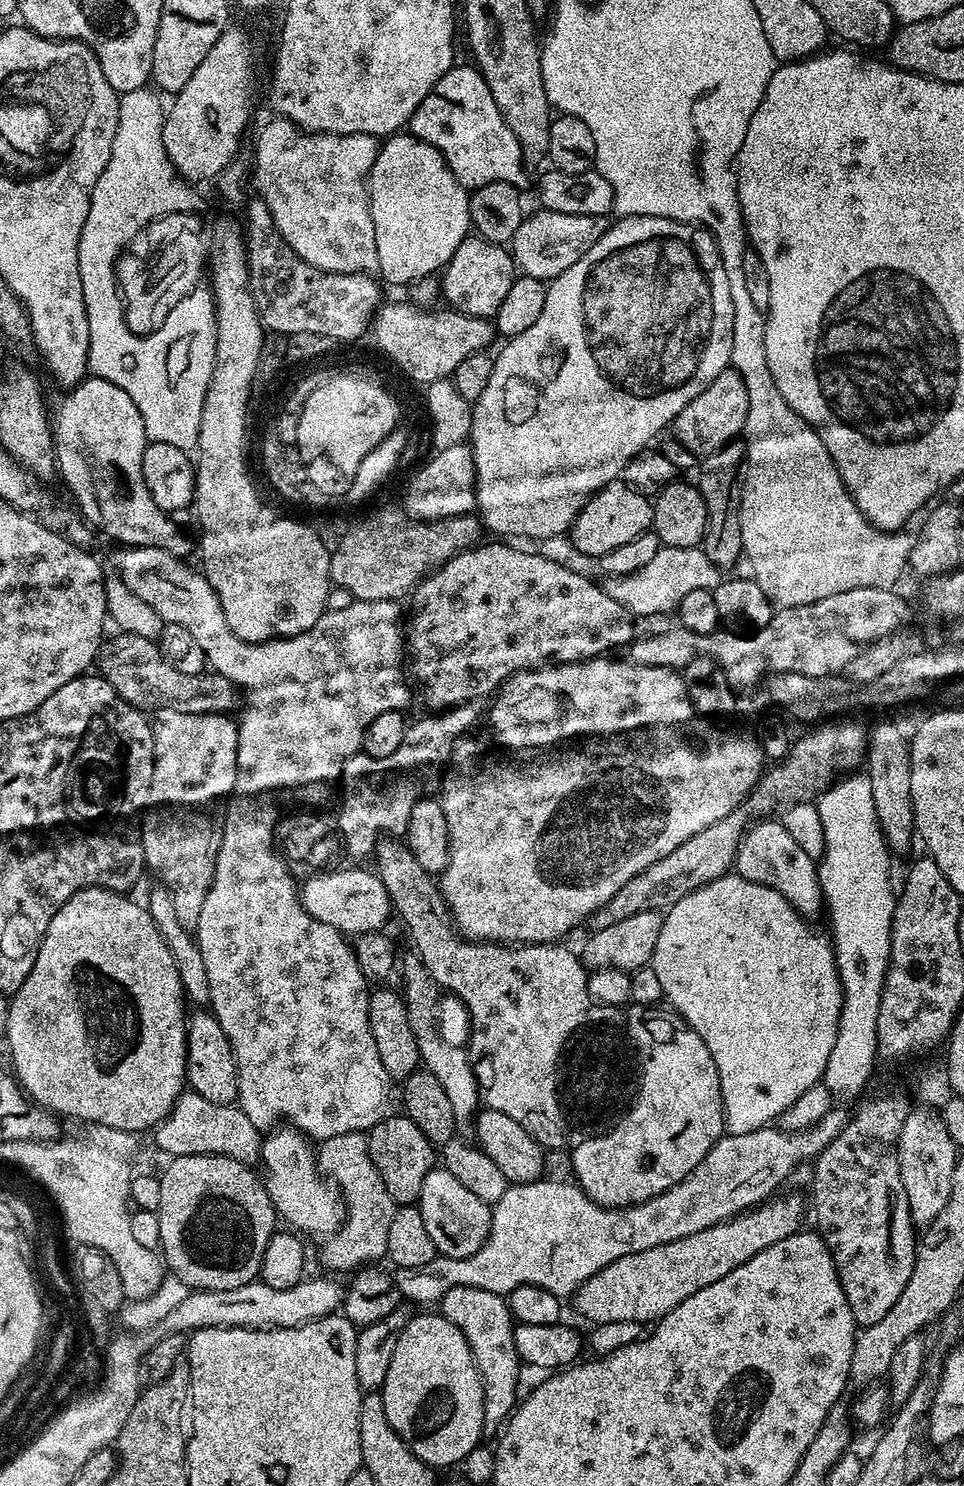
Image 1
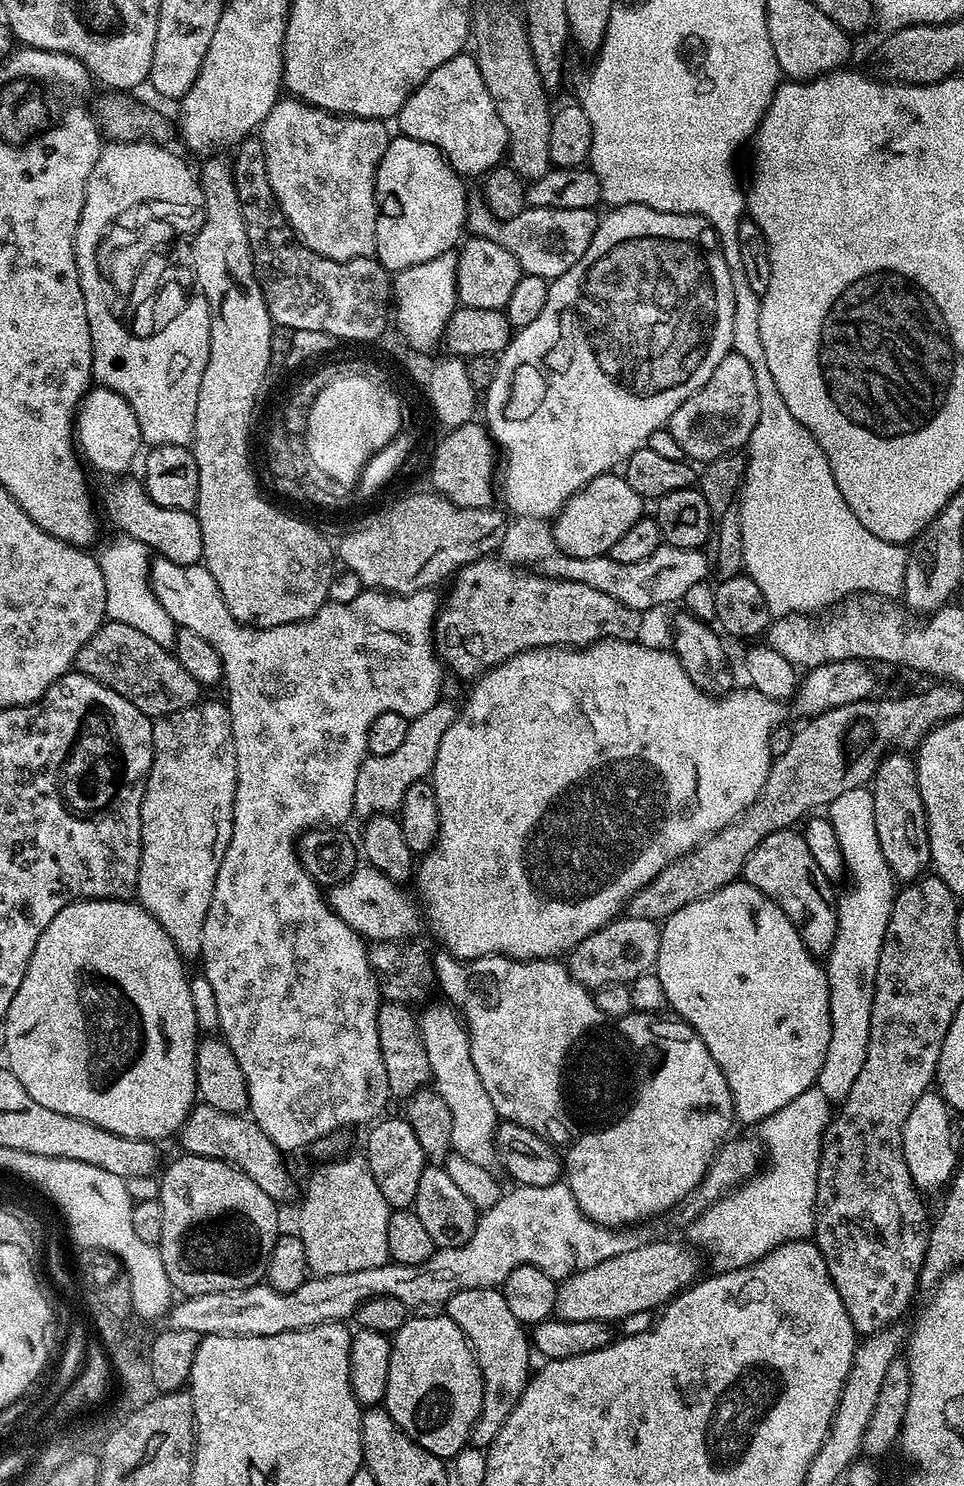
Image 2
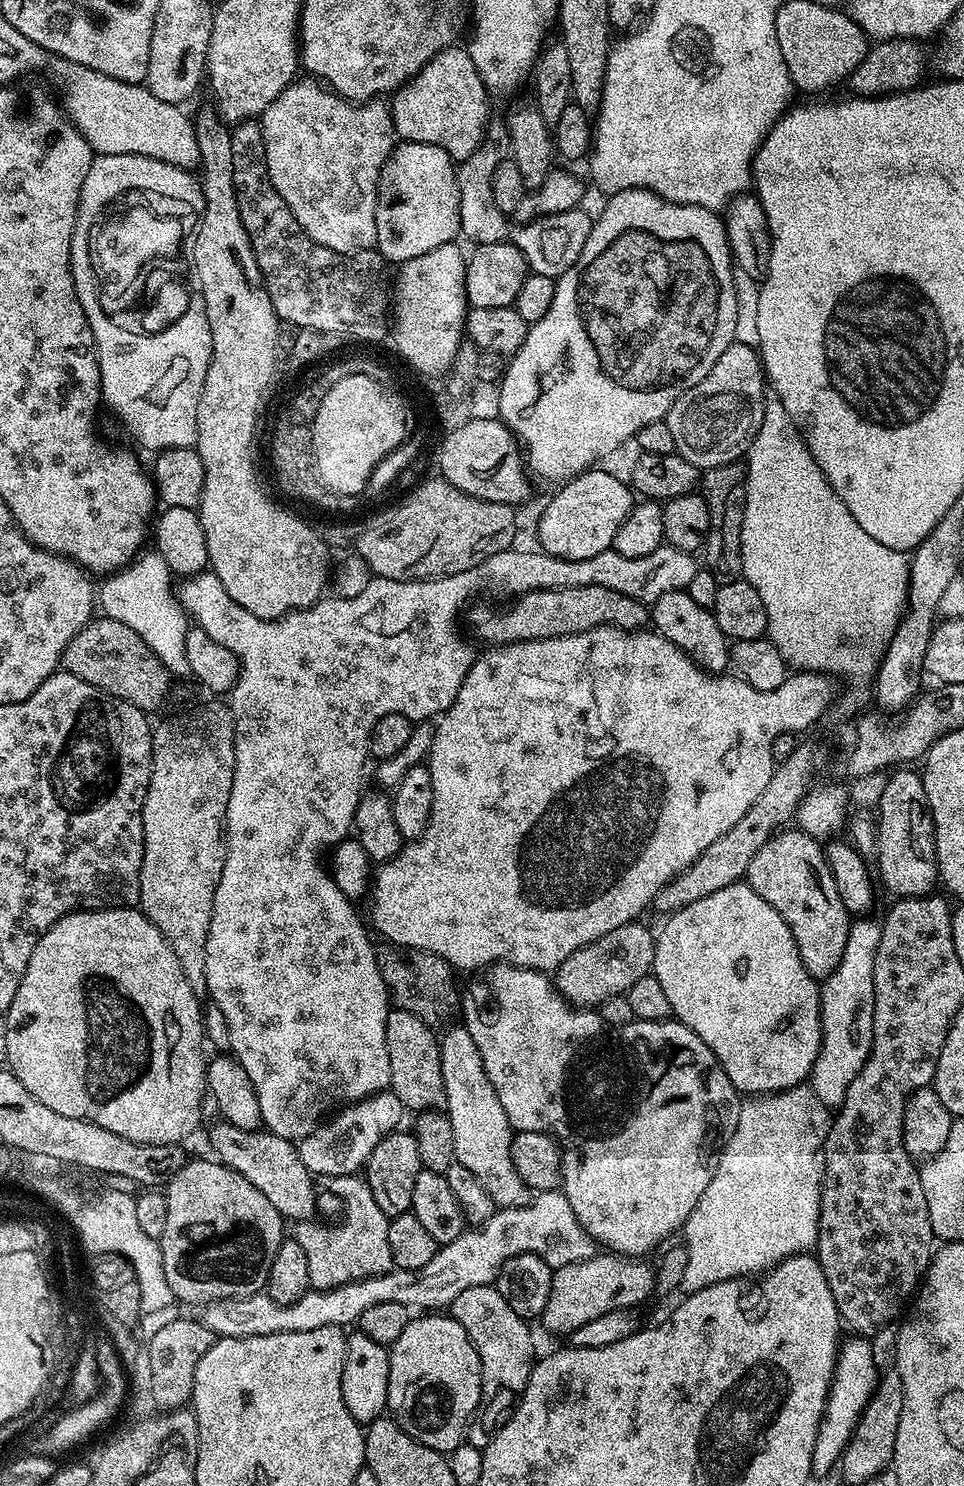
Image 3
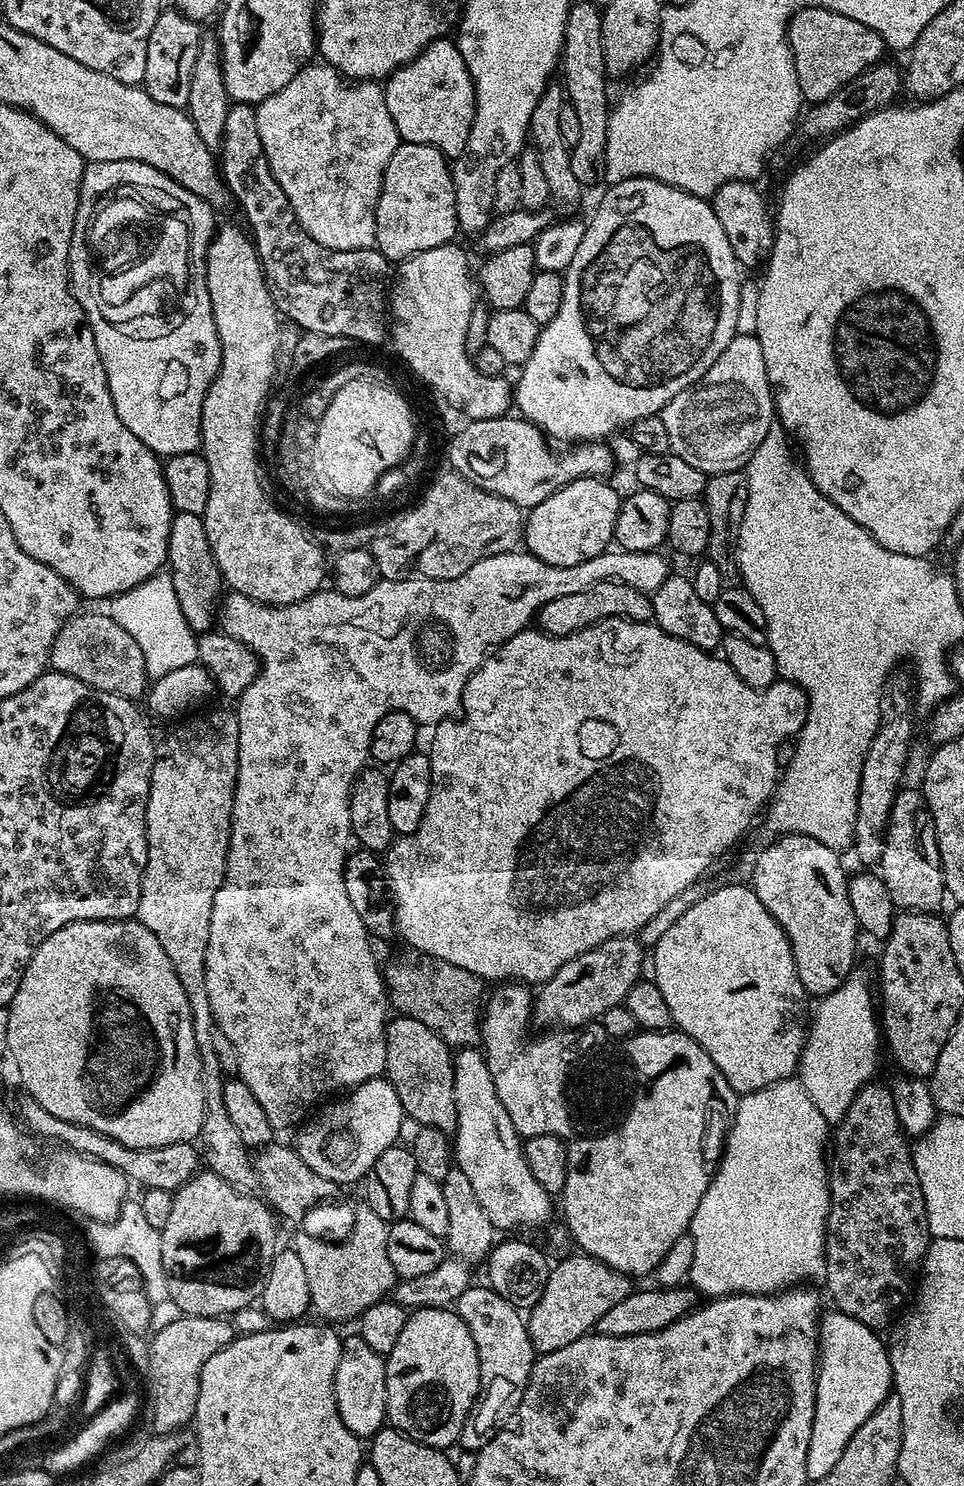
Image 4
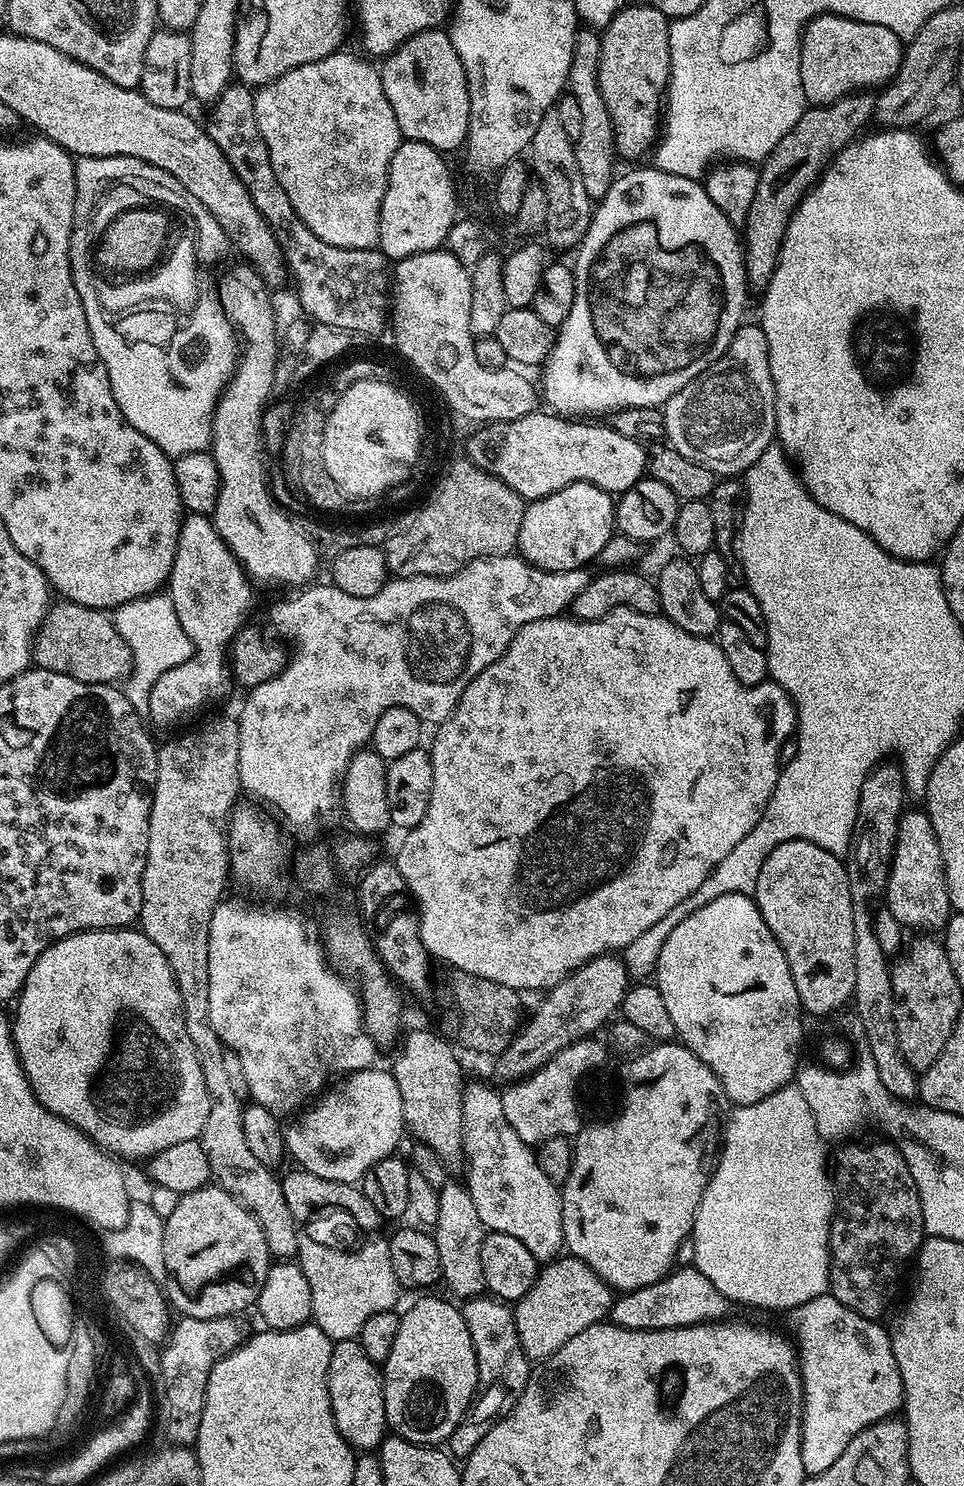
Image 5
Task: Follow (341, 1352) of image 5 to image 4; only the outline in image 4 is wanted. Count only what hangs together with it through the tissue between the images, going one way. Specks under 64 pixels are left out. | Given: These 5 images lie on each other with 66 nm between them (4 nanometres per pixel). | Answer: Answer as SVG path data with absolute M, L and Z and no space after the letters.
M358 1334L343 1337L338 1370L334 1374L334 1394L338 1414L342 1422L346 1422L346 1430L350 1430L355 1436L371 1438L385 1427L388 1414L386 1410L386 1360L381 1353L370 1350L370 1346L366 1346L366 1342L362 1342Z

